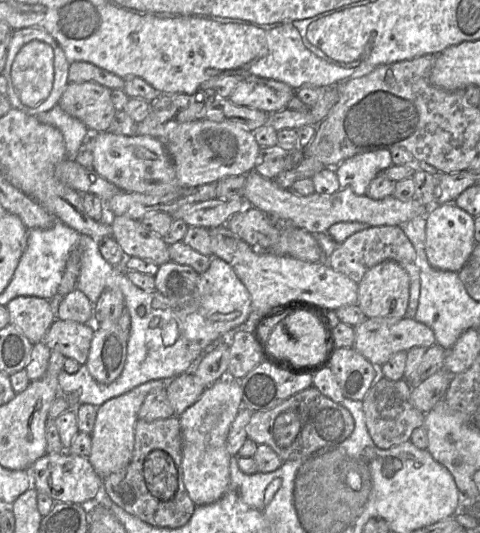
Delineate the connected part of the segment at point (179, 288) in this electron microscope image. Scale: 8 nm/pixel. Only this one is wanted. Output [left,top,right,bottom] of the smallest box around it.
[154,261,199,296]

